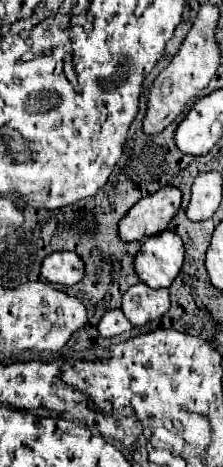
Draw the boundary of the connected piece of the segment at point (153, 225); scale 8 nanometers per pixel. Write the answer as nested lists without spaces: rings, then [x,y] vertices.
[[[176,186],[160,188],[158,192],[138,200],[120,222],[120,238],[124,242],[134,242],[158,236],[178,212],[180,200],[182,192]]]

